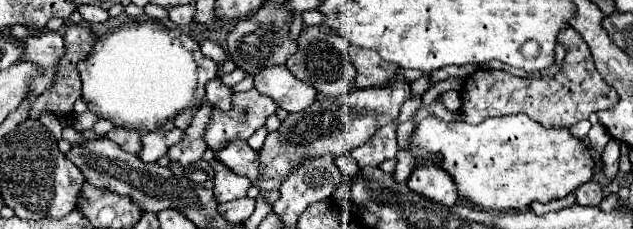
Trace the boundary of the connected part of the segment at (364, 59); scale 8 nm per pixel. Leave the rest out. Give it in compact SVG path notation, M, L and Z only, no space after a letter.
M349 47L347 51L351 63L355 65L357 79L355 89L367 89L367 87L379 87L395 77L395 63L387 63L377 55L377 51L365 51L361 47Z

